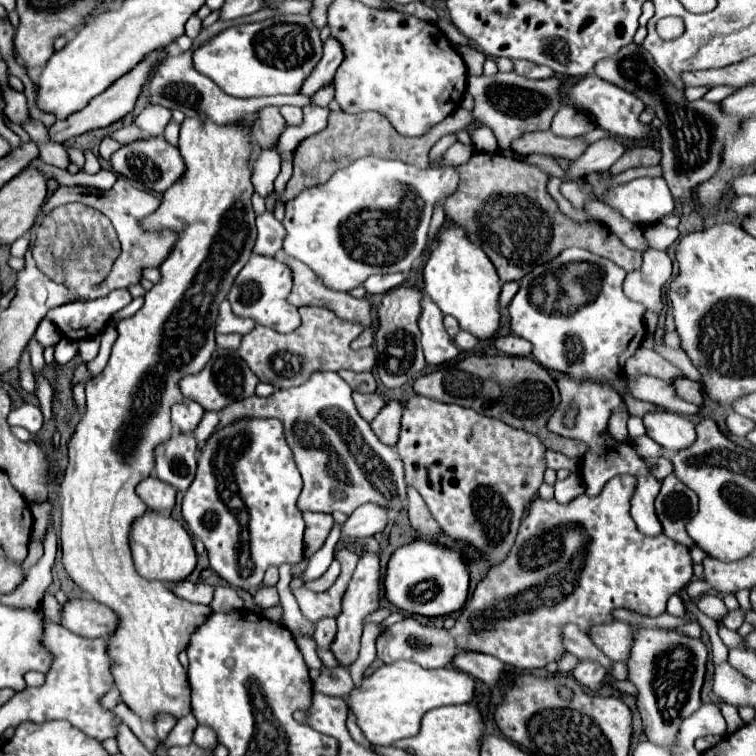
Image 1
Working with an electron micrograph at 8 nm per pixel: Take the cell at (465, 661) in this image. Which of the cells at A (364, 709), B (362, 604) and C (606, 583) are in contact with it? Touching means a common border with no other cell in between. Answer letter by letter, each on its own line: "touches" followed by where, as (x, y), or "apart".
A: touches (462, 671)
B: apart
C: touches (481, 652)

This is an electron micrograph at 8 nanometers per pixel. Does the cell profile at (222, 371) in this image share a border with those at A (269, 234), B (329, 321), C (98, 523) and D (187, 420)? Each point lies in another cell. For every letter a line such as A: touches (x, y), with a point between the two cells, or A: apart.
A: apart
B: touches (248, 365)
C: touches (193, 373)
D: touches (196, 401)

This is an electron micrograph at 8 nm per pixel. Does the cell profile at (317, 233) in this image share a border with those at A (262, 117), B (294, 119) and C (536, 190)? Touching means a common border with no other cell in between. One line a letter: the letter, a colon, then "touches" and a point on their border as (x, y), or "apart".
A: apart
B: apart
C: touches (457, 183)

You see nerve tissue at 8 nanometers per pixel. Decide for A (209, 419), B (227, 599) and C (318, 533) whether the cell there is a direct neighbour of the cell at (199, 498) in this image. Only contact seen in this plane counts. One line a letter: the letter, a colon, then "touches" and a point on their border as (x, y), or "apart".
A: touches (206, 440)
B: touches (232, 586)
C: touches (303, 534)

